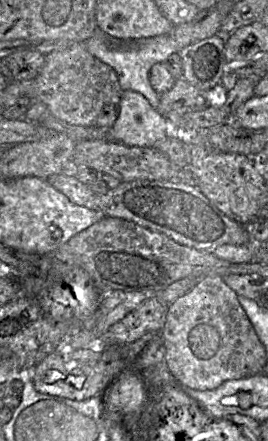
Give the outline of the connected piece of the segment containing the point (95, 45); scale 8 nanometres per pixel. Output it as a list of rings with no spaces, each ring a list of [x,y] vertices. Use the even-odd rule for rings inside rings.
[[[96,28],[95,33],[91,38],[89,38],[86,42],[78,42],[78,43],[84,43],[86,50],[92,56],[98,58],[100,61],[111,66],[116,71],[119,79],[120,88],[122,91],[132,90],[138,92],[142,94],[149,101],[150,105],[154,109],[158,109],[161,94],[157,93],[156,90],[150,84],[150,80],[149,80],[150,69],[156,63],[165,63],[172,54],[179,53],[180,50],[182,49],[180,45],[169,35],[164,34],[164,35],[154,36],[151,38],[131,41],[129,43],[132,43],[132,46],[127,47],[125,49],[111,49],[105,44],[105,37],[108,36],[103,31]]]

